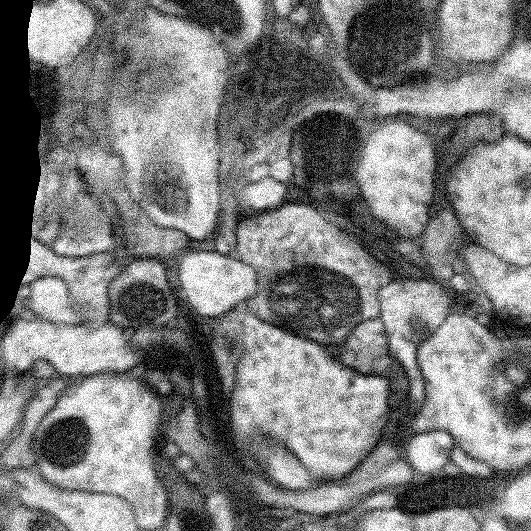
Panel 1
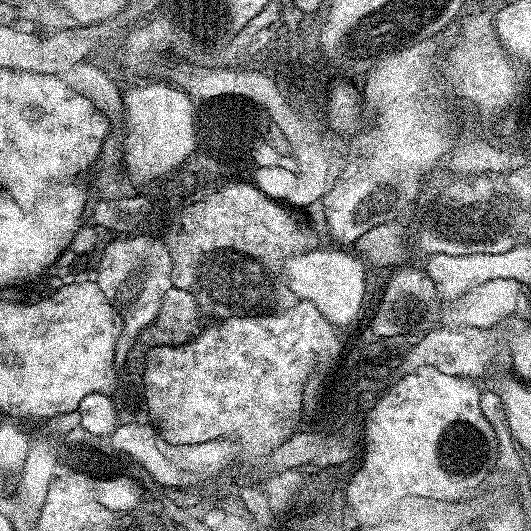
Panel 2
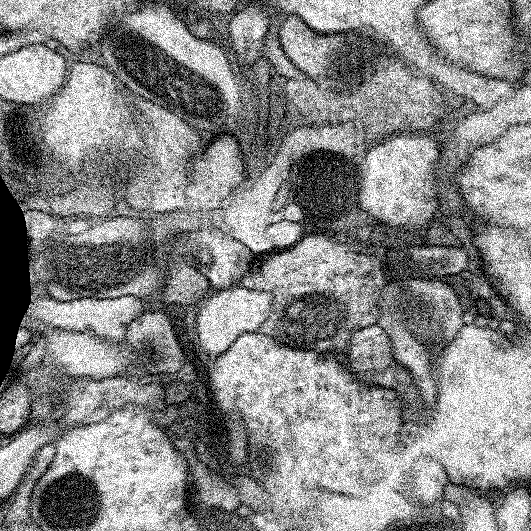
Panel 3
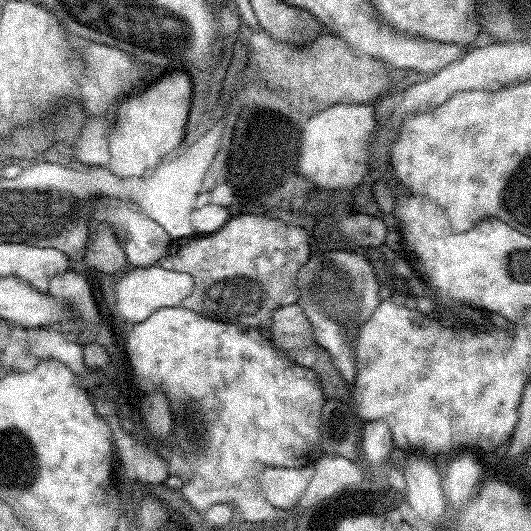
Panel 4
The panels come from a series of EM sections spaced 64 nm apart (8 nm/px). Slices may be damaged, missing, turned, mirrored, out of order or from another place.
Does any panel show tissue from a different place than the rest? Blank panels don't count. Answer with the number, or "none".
none

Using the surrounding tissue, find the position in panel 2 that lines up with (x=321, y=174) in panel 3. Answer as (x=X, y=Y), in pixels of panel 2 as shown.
(x=232, y=114)

